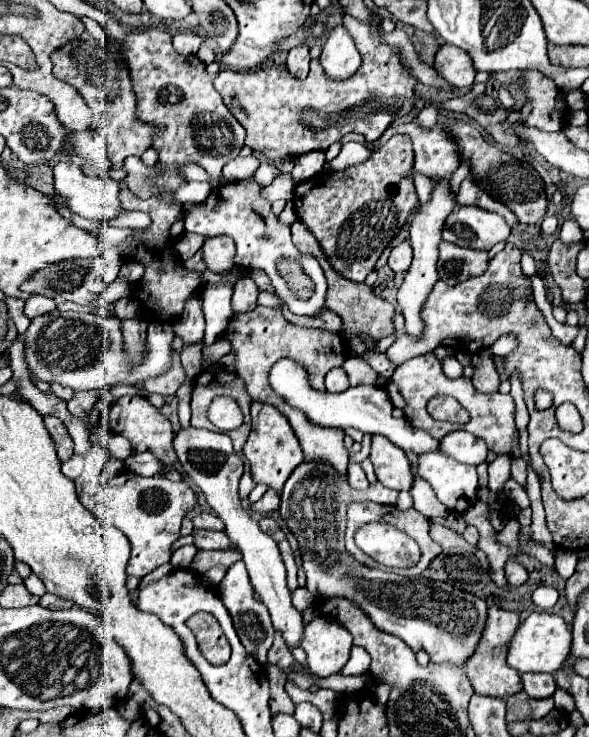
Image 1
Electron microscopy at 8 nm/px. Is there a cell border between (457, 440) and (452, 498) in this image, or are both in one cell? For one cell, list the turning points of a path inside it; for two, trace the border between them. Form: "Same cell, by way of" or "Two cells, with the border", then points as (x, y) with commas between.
Two cells, with the border (438, 450), (440, 453), (443, 453), (444, 455), (447, 455), (448, 457), (455, 459), (456, 461), (458, 461), (458, 463), (476, 466)

